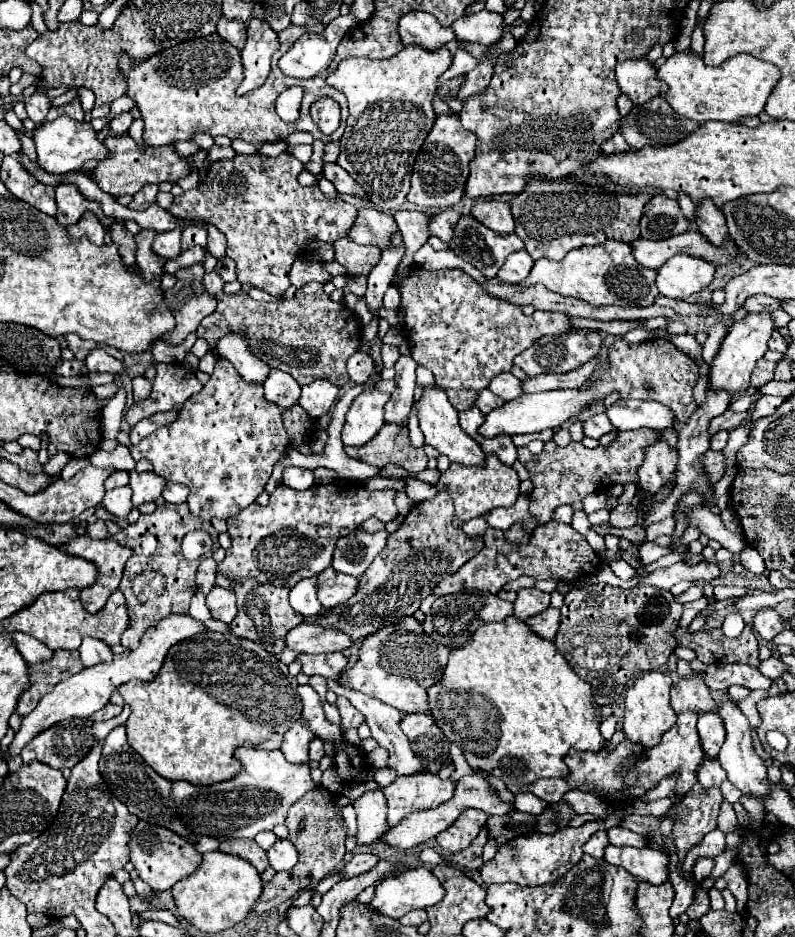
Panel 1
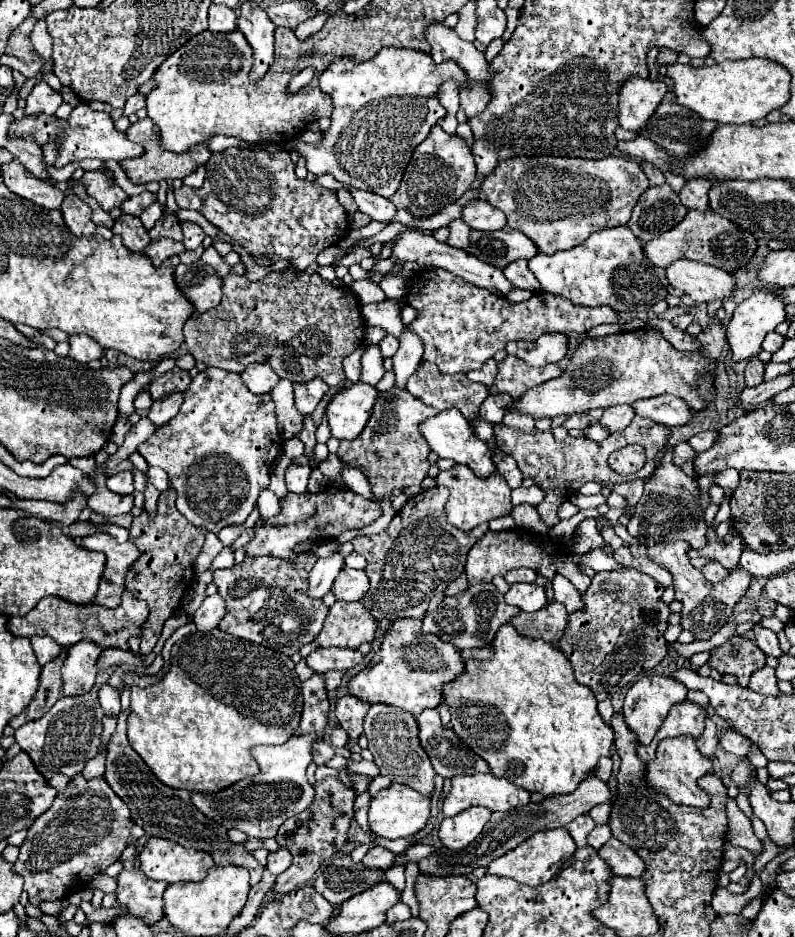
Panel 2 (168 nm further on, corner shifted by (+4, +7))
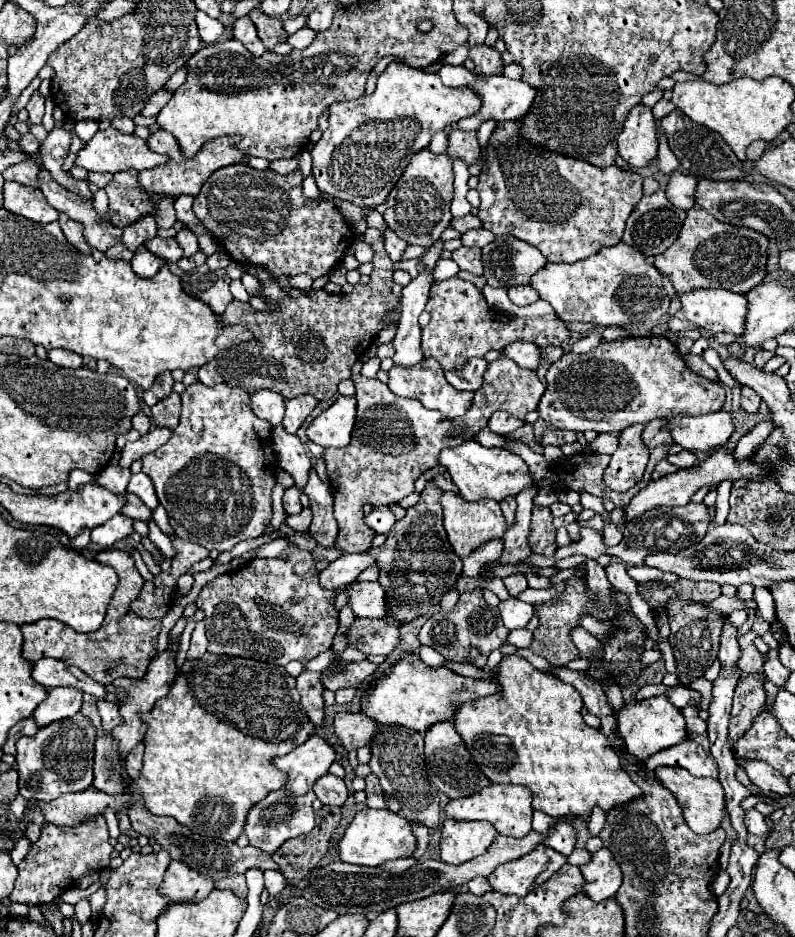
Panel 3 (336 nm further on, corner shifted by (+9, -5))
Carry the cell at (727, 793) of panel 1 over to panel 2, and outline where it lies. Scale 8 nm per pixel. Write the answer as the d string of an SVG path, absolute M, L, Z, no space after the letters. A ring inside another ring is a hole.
M735 798L727 800L727 820L731 826L731 834L733 834L733 840L731 840L733 846L741 846L757 854L763 852L763 842L753 834L751 820L741 812Z

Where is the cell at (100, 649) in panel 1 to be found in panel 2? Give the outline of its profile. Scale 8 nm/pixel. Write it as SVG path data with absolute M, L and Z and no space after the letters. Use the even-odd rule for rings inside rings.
M81 640L69 648L63 668L63 694L83 694L95 684L95 662L101 648L91 640Z

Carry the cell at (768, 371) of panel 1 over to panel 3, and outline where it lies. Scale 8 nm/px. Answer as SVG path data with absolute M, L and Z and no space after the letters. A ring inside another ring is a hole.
M742 388L742 408L746 412L758 412L758 406L760 406L760 396L756 396L752 388Z

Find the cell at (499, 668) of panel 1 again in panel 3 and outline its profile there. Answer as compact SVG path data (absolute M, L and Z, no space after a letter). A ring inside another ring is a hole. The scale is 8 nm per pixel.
M516 654L502 658L496 682L500 684L498 694L468 702L454 716L456 730L490 782L522 784L530 788L534 792L532 808L552 818L590 818L594 806L600 806L604 814L608 814L608 810L644 796L644 792L620 766L608 738L600 730L586 726L580 714L580 692L572 684L566 684L548 672L536 670L530 662Z

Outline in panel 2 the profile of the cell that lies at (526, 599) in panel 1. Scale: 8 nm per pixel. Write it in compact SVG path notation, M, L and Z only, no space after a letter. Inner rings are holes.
M527 582L511 584L509 592L505 594L505 600L507 600L507 604L521 608L523 612L535 612L547 604L545 588L537 586L537 584L527 584Z

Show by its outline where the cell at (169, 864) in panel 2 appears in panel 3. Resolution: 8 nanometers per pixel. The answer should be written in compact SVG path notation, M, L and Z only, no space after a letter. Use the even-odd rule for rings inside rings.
M172 862L168 872L164 874L164 884L160 892L168 896L172 902L200 902L214 890L214 880L202 872L194 872L192 868Z

